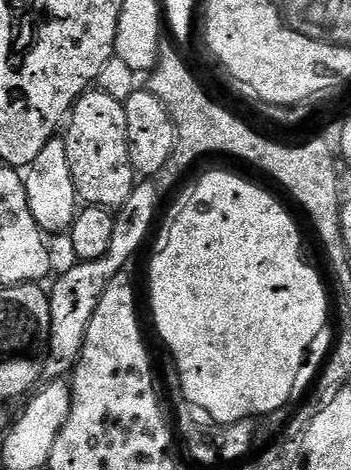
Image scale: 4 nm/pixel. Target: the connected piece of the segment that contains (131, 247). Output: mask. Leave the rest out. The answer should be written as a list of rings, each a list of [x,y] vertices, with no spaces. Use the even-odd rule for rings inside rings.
[[[152,180],[139,181],[129,196],[128,202],[114,212],[112,226],[112,243],[108,251],[95,260],[78,260],[55,282],[49,285],[50,298],[50,349],[46,355],[46,365],[42,371],[43,381],[66,380],[73,373],[74,366],[82,357],[84,338],[88,334],[88,326],[92,322],[92,314],[96,314],[96,306],[100,306],[100,298],[104,298],[104,290],[112,278],[123,275],[127,271],[130,259],[142,248],[142,243],[150,236],[154,228],[154,219],[158,216],[157,183]]]

